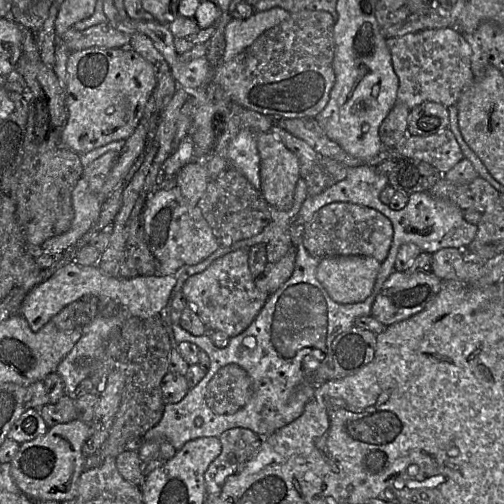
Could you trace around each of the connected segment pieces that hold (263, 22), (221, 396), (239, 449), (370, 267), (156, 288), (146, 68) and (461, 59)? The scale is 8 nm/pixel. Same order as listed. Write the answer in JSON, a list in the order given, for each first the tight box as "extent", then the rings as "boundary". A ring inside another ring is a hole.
[{"extent":[222,7,289,64],"boundary":[[[274,7],[254,13],[247,19],[232,19],[224,29],[225,49],[222,64],[229,62],[249,47],[265,31],[289,18],[286,10]]]},{"extent":[205,364,253,414],"boundary":[[[237,364],[220,368],[209,381],[205,400],[216,414],[234,414],[243,408],[253,394],[253,381]]]},{"extent":[205,428,262,496],"boundary":[[[232,428],[219,436],[222,451],[205,472],[208,496],[220,494],[228,476],[240,472],[262,443],[261,437],[246,428]]]},{"extent":[316,256,380,303],"boundary":[[[369,256],[323,257],[316,277],[336,303],[358,303],[372,293],[380,266]]]},{"extent":[20,262,177,332],"boundary":[[[70,262],[53,276],[34,287],[20,307],[20,314],[25,318],[32,332],[39,331],[67,305],[84,296],[109,297],[120,307],[126,307],[134,317],[150,318],[162,316],[172,299],[172,292],[177,283],[174,275],[138,276],[129,279],[104,275],[96,266],[81,266]]]},{"extent":[61,47,156,155],"boundary":[[[91,47],[70,52],[64,88],[67,119],[61,134],[61,143],[69,150],[83,155],[112,141],[126,140],[143,118],[145,105],[156,86],[155,66],[131,48]]]},{"extent":[386,28,474,110],"boundary":[[[455,28],[429,29],[386,39],[391,63],[399,80],[397,102],[409,110],[424,102],[435,102],[446,108],[457,104],[474,76],[471,70],[471,47]]]}]

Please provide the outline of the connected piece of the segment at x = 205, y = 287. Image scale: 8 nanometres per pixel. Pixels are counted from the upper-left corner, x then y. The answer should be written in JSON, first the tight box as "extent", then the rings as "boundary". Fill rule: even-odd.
{"extent":[181,251,270,337],"boundary":[[[232,251],[184,282],[181,292],[187,305],[194,308],[207,329],[222,331],[229,337],[240,334],[257,317],[270,296],[255,285],[255,278],[249,270],[248,251]]]}

